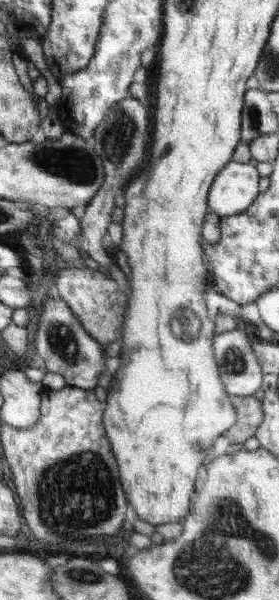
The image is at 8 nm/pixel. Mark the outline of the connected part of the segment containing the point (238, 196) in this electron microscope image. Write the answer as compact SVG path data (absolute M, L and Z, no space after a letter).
M232 161L219 171L210 188L211 212L220 217L241 214L259 196L258 168Z

